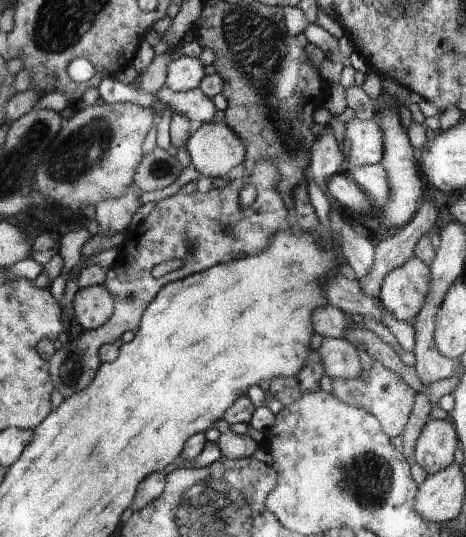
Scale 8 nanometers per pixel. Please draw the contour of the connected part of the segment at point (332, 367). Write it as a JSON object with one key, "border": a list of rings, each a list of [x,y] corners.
{"border":[[[324,338],[318,355],[324,375],[332,379],[355,379],[363,375],[358,349],[344,338]]]}

